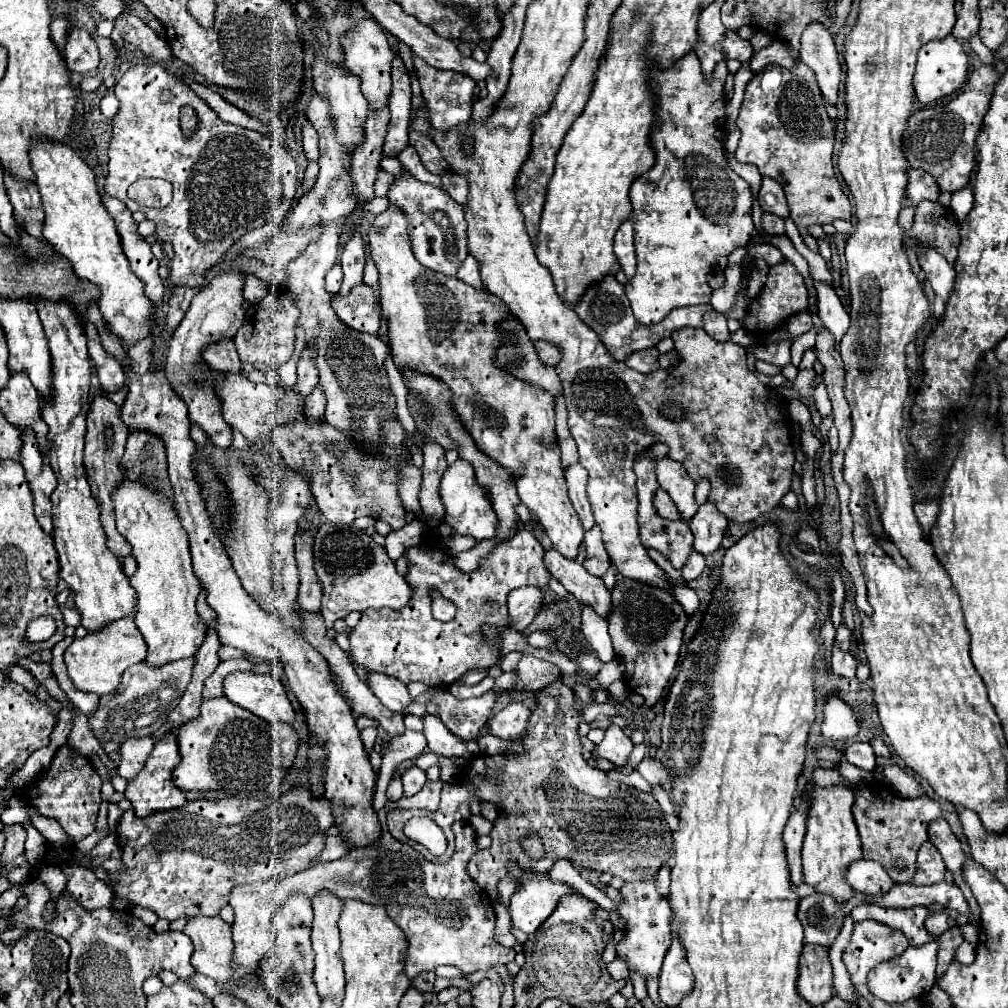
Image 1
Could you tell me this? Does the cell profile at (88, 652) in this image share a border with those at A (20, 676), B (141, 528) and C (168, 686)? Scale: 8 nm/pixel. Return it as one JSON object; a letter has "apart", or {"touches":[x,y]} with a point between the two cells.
{"A":"apart","B":{"touches":[142,637]},"C":{"touches":[120,678]}}

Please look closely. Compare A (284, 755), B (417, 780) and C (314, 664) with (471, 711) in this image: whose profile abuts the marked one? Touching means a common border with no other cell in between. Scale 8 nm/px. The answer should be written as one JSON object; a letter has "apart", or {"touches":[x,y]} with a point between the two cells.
{"A":"apart","B":"apart","C":"apart"}

